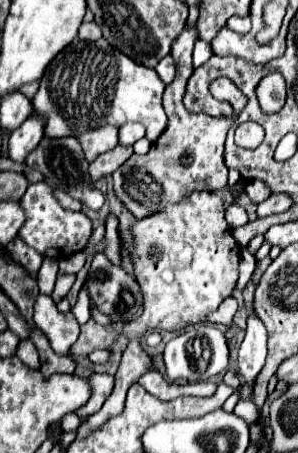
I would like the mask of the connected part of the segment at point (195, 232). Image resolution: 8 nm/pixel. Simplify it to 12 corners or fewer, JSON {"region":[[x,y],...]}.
{"region":[[193,191],[131,225],[145,295],[107,403],[151,371],[147,329],[201,323],[233,293],[241,255],[221,197]]}

